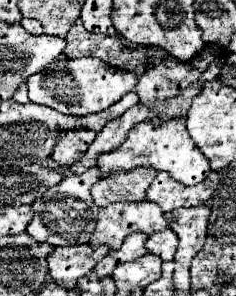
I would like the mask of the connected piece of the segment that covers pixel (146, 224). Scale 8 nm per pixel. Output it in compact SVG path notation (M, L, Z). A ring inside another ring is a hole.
M150 201L112 203L98 213L98 225L90 237L90 247L108 245L118 249L126 235L140 231L146 235L166 229L164 213Z

